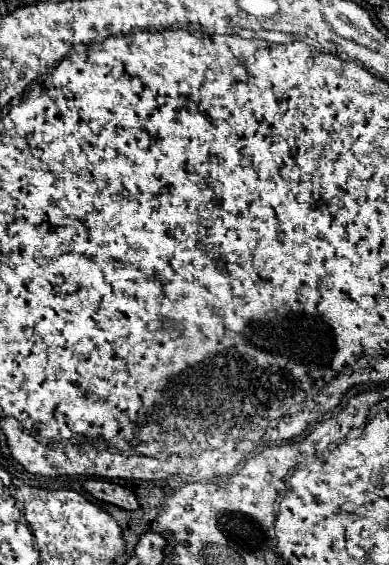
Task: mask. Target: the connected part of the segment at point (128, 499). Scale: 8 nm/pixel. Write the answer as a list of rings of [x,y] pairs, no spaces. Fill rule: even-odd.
[[[88,479],[84,483],[84,489],[90,495],[94,495],[98,501],[112,503],[112,505],[126,509],[126,511],[136,511],[140,507],[136,501],[136,495],[128,487],[122,487],[116,483],[108,483],[108,481],[100,481],[100,479]]]

